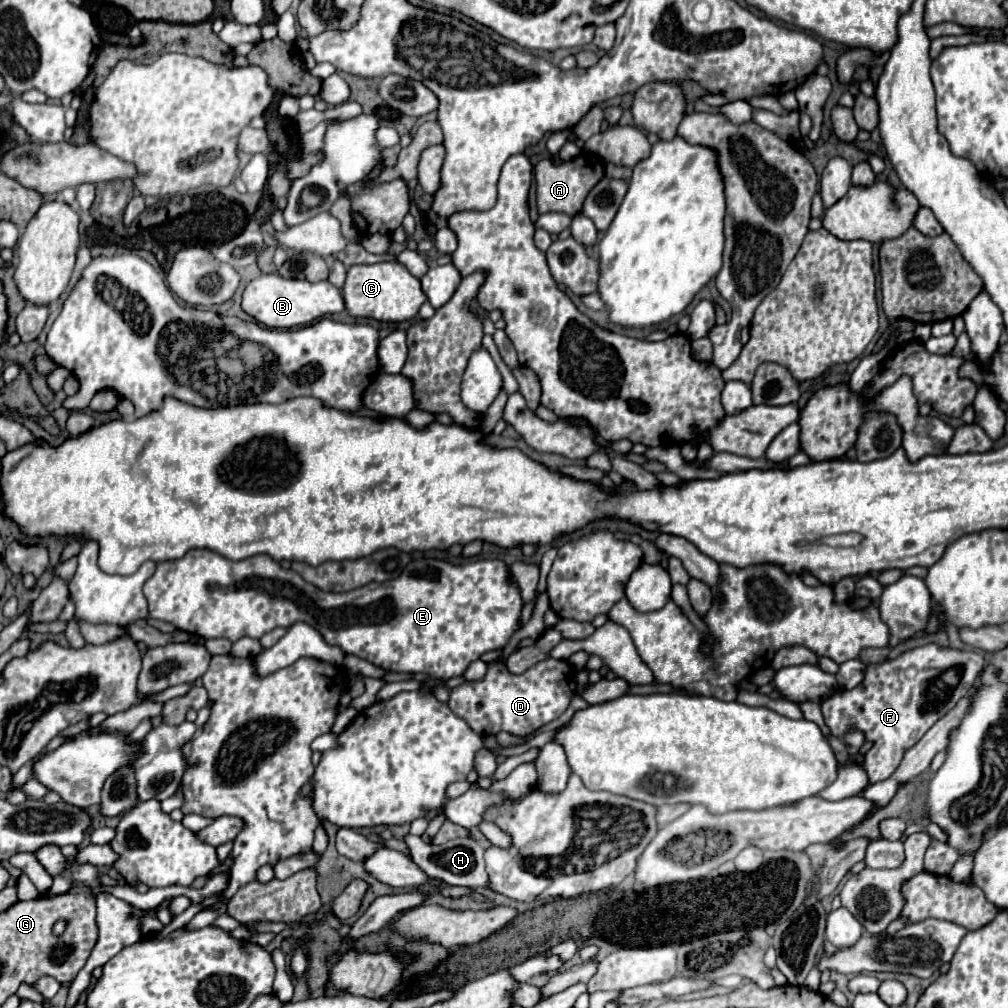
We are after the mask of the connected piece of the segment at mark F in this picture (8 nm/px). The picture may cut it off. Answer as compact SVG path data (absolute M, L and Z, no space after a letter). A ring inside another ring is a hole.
M925 644L895 660L867 666L863 682L853 690L839 690L825 698L821 712L833 736L843 736L849 728L857 728L873 742L873 748L865 754L865 772L869 782L875 784L889 778L903 760L903 754L971 690L983 666L985 658L975 650Z

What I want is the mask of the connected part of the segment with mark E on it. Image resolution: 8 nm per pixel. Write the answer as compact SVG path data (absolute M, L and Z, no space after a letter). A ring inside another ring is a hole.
M189 550L183 558L177 558L177 560L169 560L169 562L159 562L157 564L157 570L155 574L145 582L143 586L143 594L149 602L149 616L151 618L157 618L157 620L165 620L165 622L171 622L175 628L179 630L185 630L189 634L197 634L201 638L227 638L231 642L243 638L243 636L249 636L249 638L261 638L263 634L283 626L291 626L299 620L305 620L307 624L315 626L323 638L327 640L327 644L333 644L333 646L339 646L343 652L347 654L353 654L353 656L359 656L363 660L369 660L371 664L387 670L387 672L397 672L397 674L427 674L431 678L437 678L437 680L449 680L449 678L455 678L455 676L463 676L467 666L475 660L479 660L485 652L491 652L491 650L501 650L509 638L519 630L519 620L521 620L521 608L523 608L523 600L521 600L521 594L519 594L519 588L515 586L515 582L511 582L511 572L509 572L509 566L503 562L503 560L497 560L497 558L485 558L485 560L475 560L475 562L469 562L469 564L451 564L451 562L445 562L445 560L437 560L437 558L413 558L405 568L403 568L403 574L399 574L397 578L389 580L387 582L369 582L361 588L355 588L351 592L343 592L343 594L335 594L335 592L323 592L319 588L315 588L313 584L305 582L297 572L293 570L283 570L279 566L279 562L271 560L269 556L253 556L253 558L247 558L247 560L239 560L239 562L233 562L217 552L211 552L211 550Z

